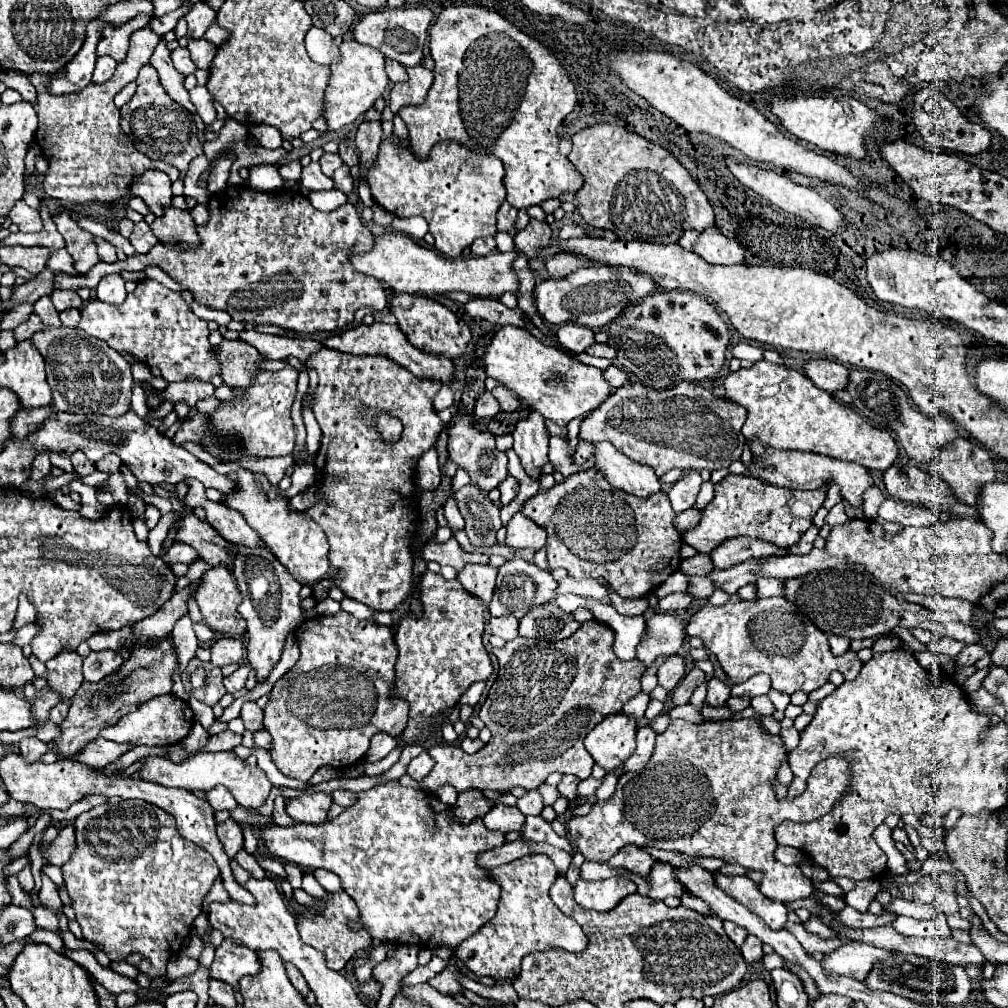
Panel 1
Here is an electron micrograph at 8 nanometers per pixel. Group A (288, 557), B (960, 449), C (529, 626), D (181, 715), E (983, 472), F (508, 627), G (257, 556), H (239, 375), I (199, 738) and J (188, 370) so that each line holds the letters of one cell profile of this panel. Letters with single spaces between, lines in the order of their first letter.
A
B E
C
D
F
G
H
I
J

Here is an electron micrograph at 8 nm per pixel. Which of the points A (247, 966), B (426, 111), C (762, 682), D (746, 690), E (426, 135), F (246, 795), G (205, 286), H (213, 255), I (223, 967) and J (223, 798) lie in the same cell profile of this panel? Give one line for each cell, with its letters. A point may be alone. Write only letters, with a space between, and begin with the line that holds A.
A I
B E
C D
F
G H
J

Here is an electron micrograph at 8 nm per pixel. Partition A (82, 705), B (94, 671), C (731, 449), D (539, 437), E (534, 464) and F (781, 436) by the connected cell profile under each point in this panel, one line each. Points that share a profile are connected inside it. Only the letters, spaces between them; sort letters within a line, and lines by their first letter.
A
B
C
D E
F

